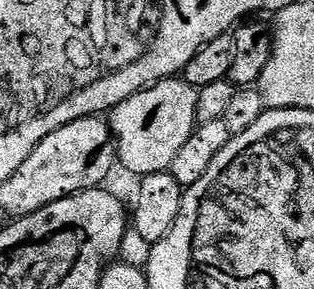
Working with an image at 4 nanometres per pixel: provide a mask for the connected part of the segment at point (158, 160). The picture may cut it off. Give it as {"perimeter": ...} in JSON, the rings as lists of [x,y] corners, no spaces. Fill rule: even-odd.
{"perimeter":[[[179,76],[159,81],[148,89],[130,95],[130,99],[118,103],[110,113],[119,164],[140,177],[169,172],[178,151],[186,147],[186,141],[196,129],[197,115],[198,91]]]}

